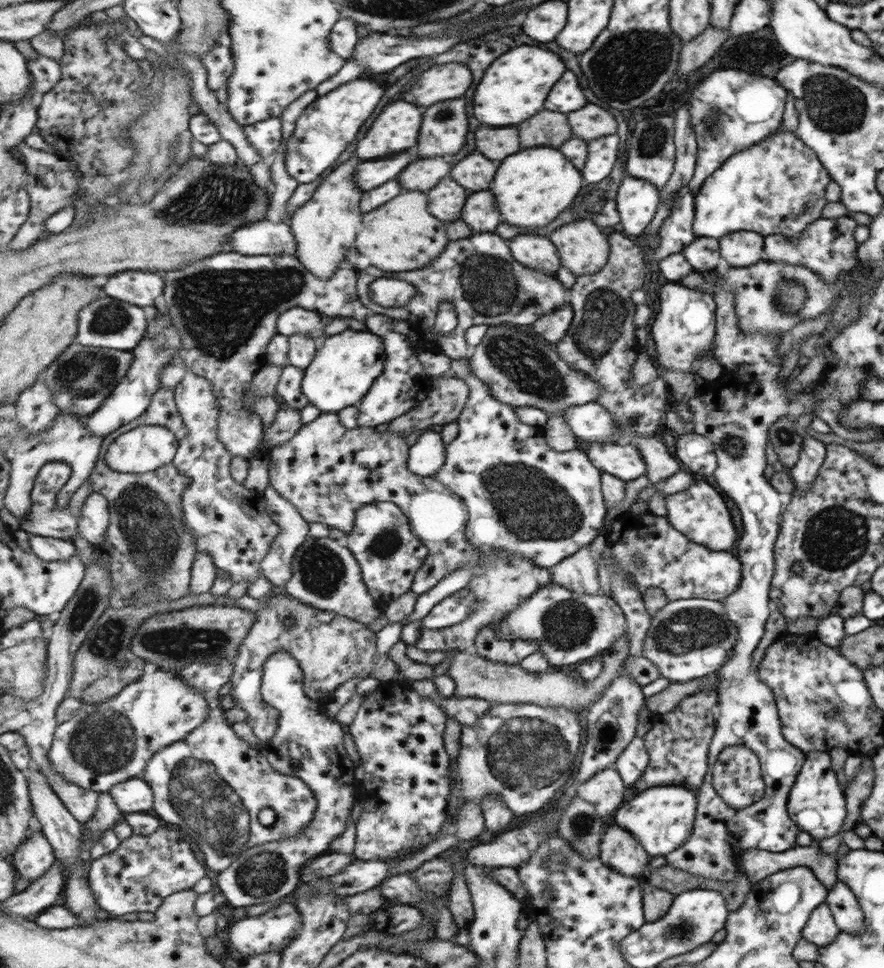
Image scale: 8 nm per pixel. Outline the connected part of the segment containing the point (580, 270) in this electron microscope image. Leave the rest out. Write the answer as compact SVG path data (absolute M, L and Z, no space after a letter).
M591 219L565 224L549 236L561 258L561 265L576 277L594 275L607 260L607 240Z

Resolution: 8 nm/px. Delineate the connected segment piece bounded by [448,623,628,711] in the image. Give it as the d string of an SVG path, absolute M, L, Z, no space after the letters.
M624 623L624 634L613 641L611 646L601 653L602 671L595 676L592 681L585 682L584 680L575 680L571 674L559 671L545 671L540 673L530 673L520 665L510 665L500 662L493 662L488 658L481 657L479 654L473 653L471 650L451 650L454 654L452 656L451 668L448 672L453 679L457 681L457 688L455 694L457 698L464 699L485 699L495 703L509 703L509 704L537 704L543 708L557 708L563 707L567 710L574 709L577 711L581 708L588 708L593 703L597 702L602 697L602 692L606 690L611 682L619 675L618 667L621 660L625 660L628 649L628 642L626 639L626 623Z

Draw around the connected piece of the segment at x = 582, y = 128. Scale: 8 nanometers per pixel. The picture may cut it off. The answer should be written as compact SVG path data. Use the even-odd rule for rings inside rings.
M585 104L567 116L571 116L571 128L575 128L575 136L581 140L616 134L617 124L613 115L595 104Z

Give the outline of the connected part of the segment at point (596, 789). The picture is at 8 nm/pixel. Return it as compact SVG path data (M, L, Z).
M607 767L591 775L585 782L573 786L569 795L589 802L599 817L613 814L623 802L627 786L615 768Z

